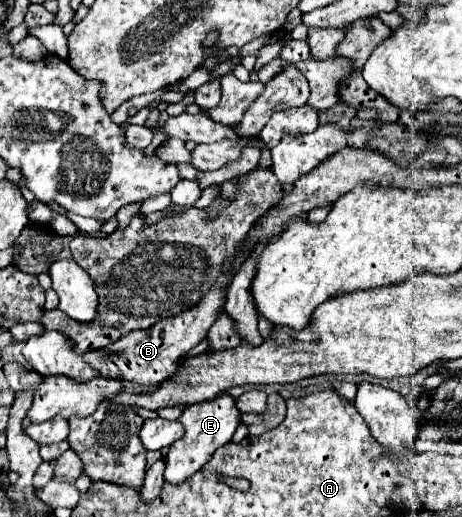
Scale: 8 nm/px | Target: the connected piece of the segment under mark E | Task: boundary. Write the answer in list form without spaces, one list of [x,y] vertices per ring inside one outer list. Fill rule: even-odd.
[[[221,395],[213,401],[185,407],[185,411],[179,417],[179,423],[183,425],[185,433],[179,441],[175,441],[169,447],[169,453],[165,457],[165,481],[173,483],[173,485],[187,481],[193,473],[197,473],[213,457],[213,451],[217,451],[217,447],[231,441],[237,425],[241,423],[241,413],[235,407],[233,397]]]

